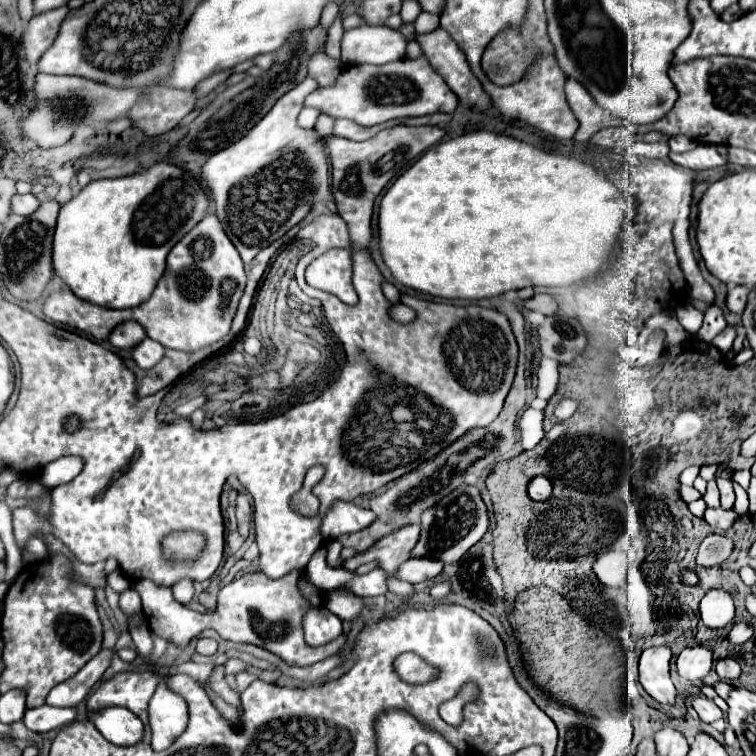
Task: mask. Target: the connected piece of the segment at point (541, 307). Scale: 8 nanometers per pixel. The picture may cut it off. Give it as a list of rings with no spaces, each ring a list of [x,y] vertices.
[[[536,294],[534,298],[526,300],[526,308],[544,312],[546,316],[552,316],[552,314],[556,314],[556,310],[558,310],[558,302],[556,302],[554,296],[550,296],[550,294]]]

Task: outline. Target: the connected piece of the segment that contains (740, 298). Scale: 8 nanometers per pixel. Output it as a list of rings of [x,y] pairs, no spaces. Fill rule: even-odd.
[[[730,286],[730,290],[728,290],[728,298],[726,298],[726,306],[728,306],[732,312],[742,314],[744,308],[746,308],[748,294],[750,294],[750,290],[744,288],[744,286]]]

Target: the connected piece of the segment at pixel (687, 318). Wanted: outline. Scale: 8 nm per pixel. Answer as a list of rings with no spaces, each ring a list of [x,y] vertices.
[[[684,304],[684,306],[678,306],[676,308],[676,316],[678,316],[678,322],[682,324],[682,328],[688,332],[688,334],[696,334],[702,326],[702,312],[690,304]]]

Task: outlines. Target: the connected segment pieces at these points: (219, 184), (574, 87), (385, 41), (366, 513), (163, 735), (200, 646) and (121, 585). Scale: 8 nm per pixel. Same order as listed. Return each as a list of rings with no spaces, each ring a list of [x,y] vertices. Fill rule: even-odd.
[[[308,76],[286,92],[242,140],[216,152],[202,166],[202,182],[212,194],[216,216],[224,224],[226,236],[240,252],[244,264],[296,226],[316,200],[326,200],[328,208],[334,206],[328,190],[328,162],[322,136],[318,136],[316,130],[302,130],[296,124],[304,98],[314,88],[318,88],[318,84]],[[238,184],[240,196],[236,194]],[[230,190],[232,210],[228,210]]]
[[[566,80],[566,100],[580,122],[580,128],[574,134],[576,142],[588,142],[598,130],[620,124],[618,118],[608,116],[608,112],[596,104],[596,100],[590,96],[590,92],[586,92],[586,88],[582,88],[582,84],[578,84],[578,80]]]
[[[356,26],[342,36],[344,64],[388,64],[406,56],[406,36],[388,26]]]
[[[334,502],[322,522],[320,532],[326,540],[338,538],[340,534],[358,532],[358,530],[370,526],[374,520],[376,520],[376,516],[372,510],[360,508],[352,502]]]
[[[166,678],[162,680],[150,700],[150,726],[152,726],[152,748],[166,750],[188,724],[188,704],[176,692],[166,688]]]
[[[200,638],[196,644],[196,651],[201,655],[213,655],[218,650],[218,643],[210,638]]]
[[[116,570],[116,572],[112,572],[108,578],[106,578],[106,582],[120,594],[120,592],[124,592],[126,588],[130,588],[130,582],[128,582],[128,578],[126,578],[126,574],[122,572],[122,570]]]

